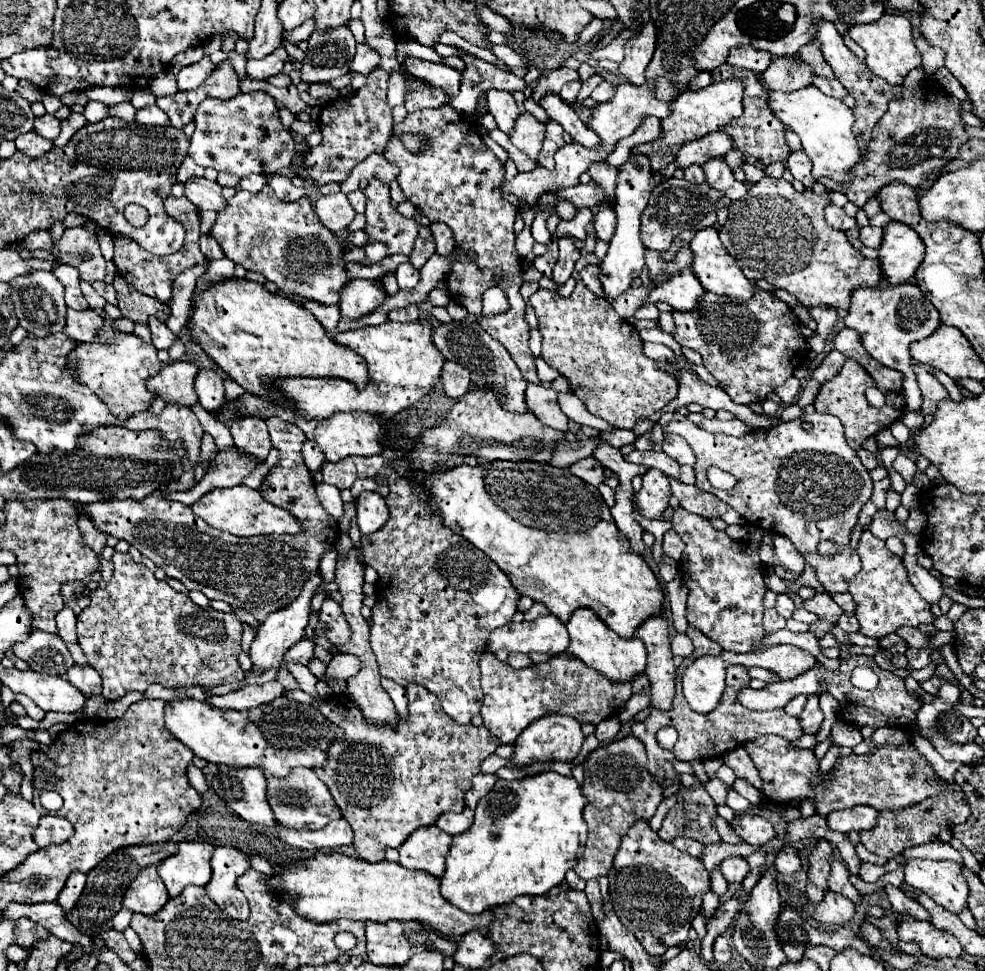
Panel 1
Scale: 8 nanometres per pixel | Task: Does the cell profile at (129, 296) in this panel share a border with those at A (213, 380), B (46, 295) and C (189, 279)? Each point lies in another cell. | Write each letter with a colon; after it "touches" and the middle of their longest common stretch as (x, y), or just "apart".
A: apart
B: apart
C: touches (169, 313)

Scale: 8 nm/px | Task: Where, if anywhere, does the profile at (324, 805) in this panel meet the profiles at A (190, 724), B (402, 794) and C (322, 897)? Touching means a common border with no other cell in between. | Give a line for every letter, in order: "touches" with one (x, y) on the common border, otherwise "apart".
A: touches (290, 772)
B: touches (329, 792)
C: apart

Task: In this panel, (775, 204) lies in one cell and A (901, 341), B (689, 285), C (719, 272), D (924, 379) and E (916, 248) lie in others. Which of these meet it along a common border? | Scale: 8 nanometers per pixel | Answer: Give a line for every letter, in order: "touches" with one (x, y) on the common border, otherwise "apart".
A: touches (862, 286)
B: apart
C: touches (734, 258)
D: apart
E: touches (881, 272)

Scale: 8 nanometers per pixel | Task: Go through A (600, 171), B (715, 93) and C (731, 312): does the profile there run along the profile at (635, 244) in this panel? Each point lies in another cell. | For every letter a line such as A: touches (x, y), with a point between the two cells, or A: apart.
A: touches (616, 180)
B: touches (646, 157)
C: apart

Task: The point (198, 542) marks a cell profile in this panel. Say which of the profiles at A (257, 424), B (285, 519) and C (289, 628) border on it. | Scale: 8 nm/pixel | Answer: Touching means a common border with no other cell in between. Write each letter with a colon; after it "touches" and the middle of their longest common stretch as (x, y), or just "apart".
A: touches (268, 433)
B: touches (258, 534)
C: touches (293, 601)

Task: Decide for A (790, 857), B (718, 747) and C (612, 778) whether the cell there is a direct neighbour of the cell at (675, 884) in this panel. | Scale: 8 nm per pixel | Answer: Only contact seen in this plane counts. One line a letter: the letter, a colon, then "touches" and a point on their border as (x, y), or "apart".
A: apart
B: apart
C: touches (621, 841)

